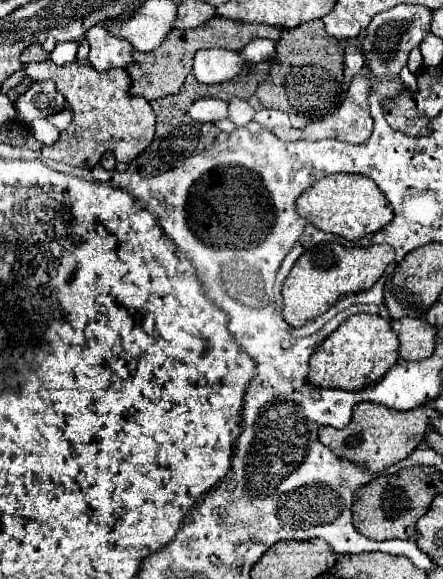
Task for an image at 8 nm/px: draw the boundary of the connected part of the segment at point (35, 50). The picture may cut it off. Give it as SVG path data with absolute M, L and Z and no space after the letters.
M35 43L35 45L29 45L23 53L21 53L21 61L27 65L27 63L33 63L33 61L47 61L49 59L49 53L43 49L43 45Z

